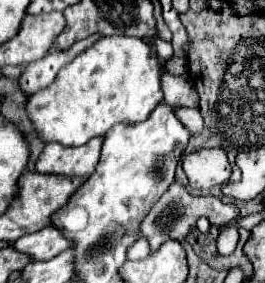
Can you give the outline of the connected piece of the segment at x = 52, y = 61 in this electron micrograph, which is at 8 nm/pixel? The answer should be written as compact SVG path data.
M93 33L91 37L87 37L83 41L77 41L77 45L71 47L71 49L55 49L47 57L43 57L41 61L35 61L35 63L25 65L25 69L21 73L21 79L19 79L21 89L25 93L29 93L29 91L35 93L35 91L41 91L41 89L49 87L53 83L53 77L57 75L57 71L63 65L67 65L69 61L73 61L79 55L79 51L91 47L101 37L103 37L101 33Z

